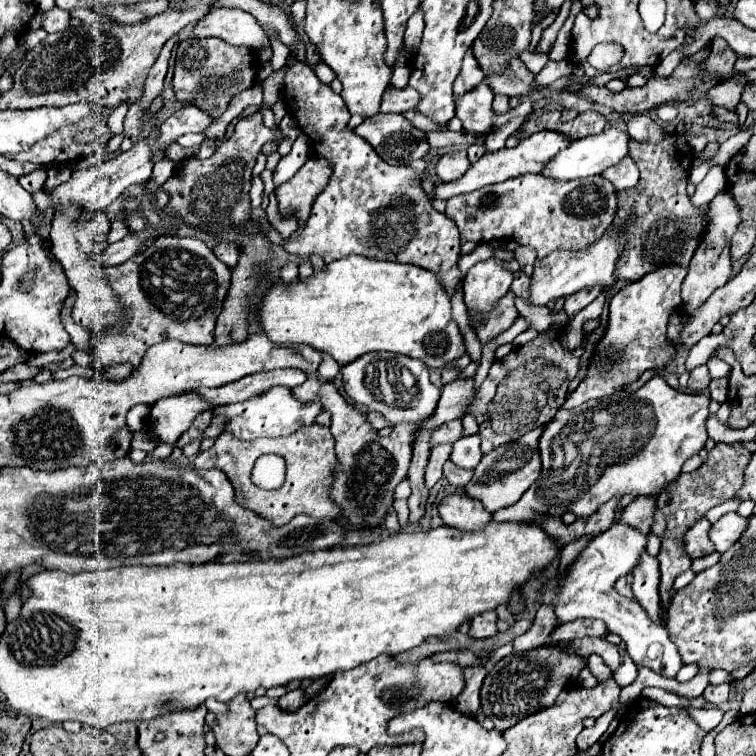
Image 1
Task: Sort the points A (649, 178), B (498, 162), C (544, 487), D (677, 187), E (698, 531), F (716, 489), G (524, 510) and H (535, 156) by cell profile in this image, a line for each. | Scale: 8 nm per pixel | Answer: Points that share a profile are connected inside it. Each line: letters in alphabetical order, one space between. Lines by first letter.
A D
B H
C G
E
F

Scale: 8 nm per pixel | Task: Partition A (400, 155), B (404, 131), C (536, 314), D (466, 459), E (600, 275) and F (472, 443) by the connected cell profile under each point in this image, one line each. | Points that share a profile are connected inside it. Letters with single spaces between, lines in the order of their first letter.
A B
C
D F
E

